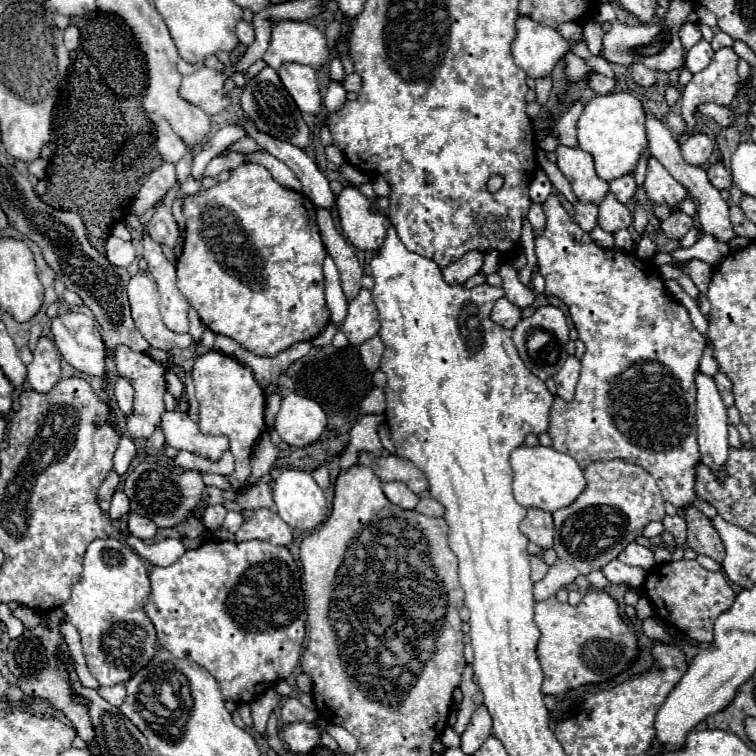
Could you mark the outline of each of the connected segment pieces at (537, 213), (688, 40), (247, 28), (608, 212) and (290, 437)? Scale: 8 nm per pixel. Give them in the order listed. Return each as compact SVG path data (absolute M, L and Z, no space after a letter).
M532 204L530 212L528 212L528 220L532 224L532 230L534 230L534 236L540 236L540 232L544 232L544 208L542 204Z
M686 22L680 26L680 40L682 40L682 46L688 50L692 48L698 40L702 40L702 34L700 34L700 28L698 24L692 24L692 22Z
M240 20L240 22L236 24L236 36L238 36L238 40L240 40L244 46L248 46L248 44L254 42L254 30L252 30L252 26L250 26L248 22L244 22L244 20Z
M612 192L606 194L602 204L598 206L598 226L606 232L616 232L620 228L628 228L632 224L632 212L626 204L616 200Z
M288 394L274 420L274 430L288 446L306 446L320 438L326 428L326 414L310 398Z

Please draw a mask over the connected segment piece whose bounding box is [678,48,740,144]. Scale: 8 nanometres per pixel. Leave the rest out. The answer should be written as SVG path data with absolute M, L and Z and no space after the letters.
M720 48L716 50L708 68L694 74L692 80L686 84L682 92L682 118L686 122L686 130L678 136L678 144L684 144L684 140L694 134L694 112L700 104L712 102L724 106L732 102L732 96L736 94L740 82L736 62L738 56L732 48Z

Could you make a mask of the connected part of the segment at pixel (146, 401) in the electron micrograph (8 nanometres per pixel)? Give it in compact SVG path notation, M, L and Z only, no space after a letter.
M128 346L116 348L116 370L134 386L134 416L128 418L128 430L132 438L148 438L154 428L160 426L160 416L164 410L164 392L166 392L166 368L152 360L146 352L134 352Z

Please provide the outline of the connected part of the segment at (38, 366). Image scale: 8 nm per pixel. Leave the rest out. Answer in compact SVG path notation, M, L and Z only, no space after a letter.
M40 338L34 350L34 360L28 364L28 376L32 390L50 392L60 380L60 352L52 340Z

